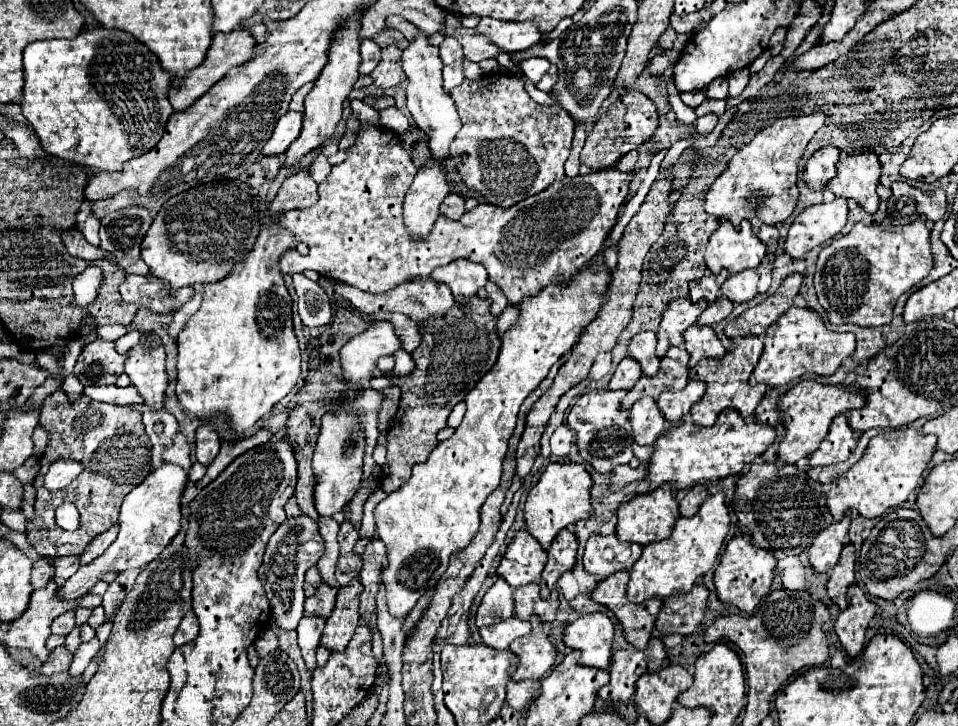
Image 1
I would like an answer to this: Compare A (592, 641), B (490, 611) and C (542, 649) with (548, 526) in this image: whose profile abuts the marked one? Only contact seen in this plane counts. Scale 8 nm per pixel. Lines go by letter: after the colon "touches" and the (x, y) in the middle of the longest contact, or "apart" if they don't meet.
A: apart
B: apart
C: apart

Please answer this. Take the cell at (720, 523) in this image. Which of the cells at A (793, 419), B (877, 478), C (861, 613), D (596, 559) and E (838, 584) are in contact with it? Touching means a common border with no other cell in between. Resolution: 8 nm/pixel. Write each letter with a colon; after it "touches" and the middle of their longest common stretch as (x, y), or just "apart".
A: apart
B: apart
C: apart
D: touches (637, 559)
E: apart

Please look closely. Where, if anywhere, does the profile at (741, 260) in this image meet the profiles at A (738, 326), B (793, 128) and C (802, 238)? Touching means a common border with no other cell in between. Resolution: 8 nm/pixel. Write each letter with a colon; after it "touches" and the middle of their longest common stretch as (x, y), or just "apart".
A: apart
B: touches (740, 225)
C: apart

